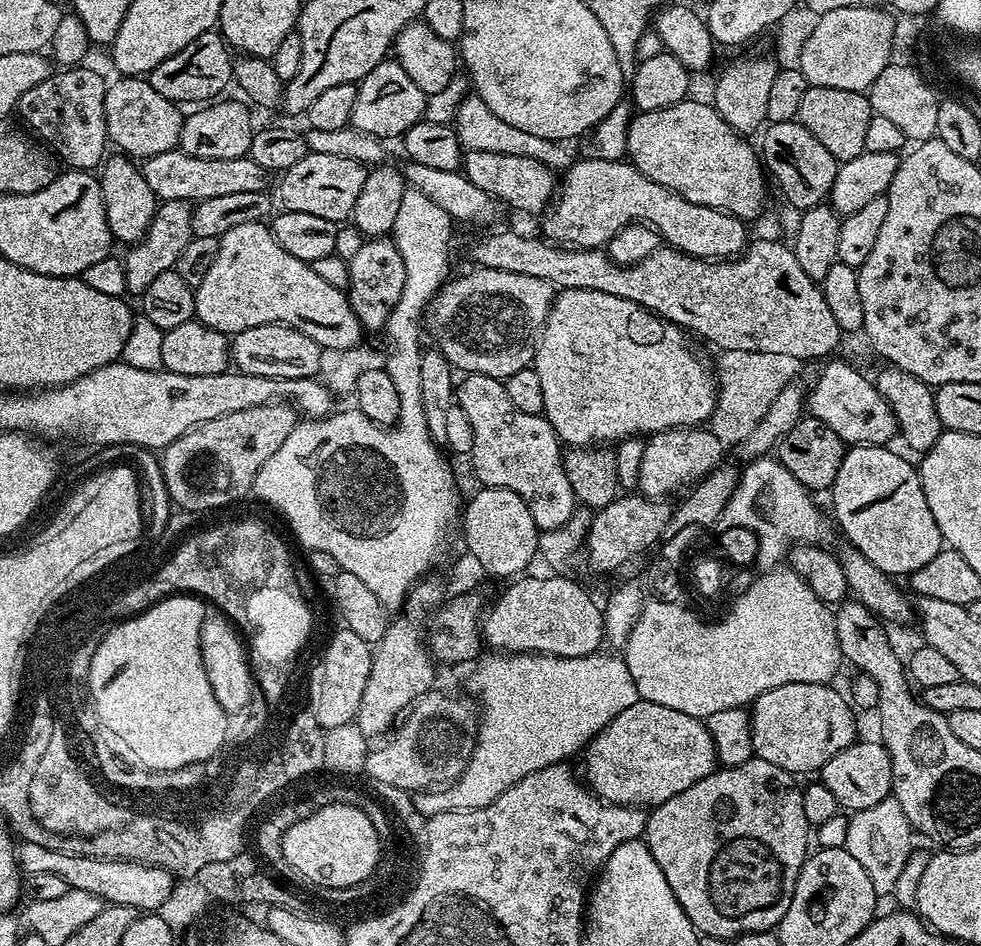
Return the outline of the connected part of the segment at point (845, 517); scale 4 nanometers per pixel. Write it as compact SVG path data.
M862 444L845 451L842 466L838 466L838 478L830 489L832 512L851 547L866 554L866 558L870 558L870 562L874 562L874 566L888 576L908 578L914 570L926 566L926 562L940 552L942 541L938 522L934 522L934 514L930 514L930 506L926 506L926 494L922 490L917 465L890 449L888 446Z

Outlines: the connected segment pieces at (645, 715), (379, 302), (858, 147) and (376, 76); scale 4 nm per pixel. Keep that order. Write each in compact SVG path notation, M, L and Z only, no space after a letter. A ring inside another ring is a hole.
M638 698L634 702L634 706L626 706L626 710L622 710L622 714L618 714L618 718L607 721L603 727L605 728L589 742L588 749L584 752L585 777L583 776L583 779L586 781L587 787L591 788L601 800L609 804L622 804L625 806L655 806L661 804L678 794L682 794L682 790L690 790L690 786L694 786L694 782L706 778L712 772L715 772L718 767L716 751L714 750L714 738L710 738L707 723L701 717L682 714L682 710L670 710L670 706L658 706L658 702Z
M391 235L374 236L365 239L364 245L354 254L354 258L348 261L348 282L346 285L346 295L354 314L358 318L361 329L376 332L385 327L394 310L398 306L398 298L402 298L402 286L406 282L406 266L402 262L402 254L398 254L398 246Z
M810 86L798 106L796 119L838 162L858 158L866 146L866 130L870 126L870 118L874 115L867 95L854 90L834 90L834 86Z
M385 58L356 85L351 127L375 136L383 142L389 142L395 136L396 139L403 137L404 132L410 130L410 126L425 119L425 99L424 91L420 89L418 82L414 82L414 78L410 78L410 74L406 74L406 70L399 62L394 58Z

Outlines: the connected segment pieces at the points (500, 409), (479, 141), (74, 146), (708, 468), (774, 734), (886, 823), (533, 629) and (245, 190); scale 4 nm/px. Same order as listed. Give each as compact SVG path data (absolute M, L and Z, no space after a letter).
M468 374L463 379L464 381L461 379L457 383L454 404L464 411L474 430L474 446L470 453L473 474L481 480L479 483L485 488L514 490L514 494L518 494L518 498L526 502L530 518L534 518L540 532L553 532L554 529L560 528L578 508L574 490L570 490L570 482L566 482L560 437L543 416L522 414L522 410L517 410L510 403L510 398L506 398L503 380L495 380L486 374Z
M470 94L459 104L454 117L454 127L459 134L460 144L467 151L488 150L491 153L518 154L534 158L555 172L567 171L581 157L581 139L579 137L564 139L544 139L538 135L527 134L524 130L515 129L508 122L503 122L484 102L480 96Z
M70 66L53 72L33 89L28 90L19 99L16 107L25 122L44 138L43 143L52 145L51 151L58 158L60 156L61 160L66 163L64 165L72 167L75 171L95 169L103 161L106 154L104 148L108 146L105 130L105 90L108 84L96 71L84 67Z
M707 427L671 428L665 432L654 432L647 437L642 464L638 469L638 488L643 495L653 498L668 498L671 492L680 487L691 486L703 476L721 467L720 460L726 452L725 445L720 443Z
M790 682L786 686L774 686L774 690L766 690L757 700L752 701L750 715L752 717L752 750L755 759L774 762L774 766L793 774L815 773L826 762L830 762L834 754L856 743L857 713L846 699L845 693L835 692L832 687L831 683Z
M894 798L878 802L878 806L870 806L861 812L851 813L844 848L854 854L862 870L870 874L870 882L874 882L877 897L891 897L896 890L898 874L902 874L902 866L906 866L906 858L914 851L914 829L902 814L902 806Z
M525 575L523 578L516 578L511 581L512 584L508 589L505 590L504 593L501 594L500 597L497 598L496 601L493 602L492 605L487 605L486 611L482 616L482 640L485 645L488 644L489 649L495 650L500 654L511 654L513 652L541 652L542 654L546 654L549 658L559 658L561 656L565 656L566 658L570 658L571 660L577 660L580 656L591 656L593 652L601 651L602 645L605 643L604 638L604 609L598 603L596 604L596 600L591 596L590 593L587 592L586 589L583 588L582 585L579 584L576 580L571 580L568 576L528 576Z
M173 150L154 154L142 164L142 173L157 201L186 200L195 202L206 198L219 198L226 194L254 194L269 186L270 174L248 155L242 158L194 158L190 154Z

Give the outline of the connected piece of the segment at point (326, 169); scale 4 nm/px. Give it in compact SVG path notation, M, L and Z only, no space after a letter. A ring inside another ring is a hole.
M308 151L279 177L283 211L315 214L318 218L330 218L337 222L347 221L354 210L354 202L358 202L358 193L368 174L369 169L352 158Z

